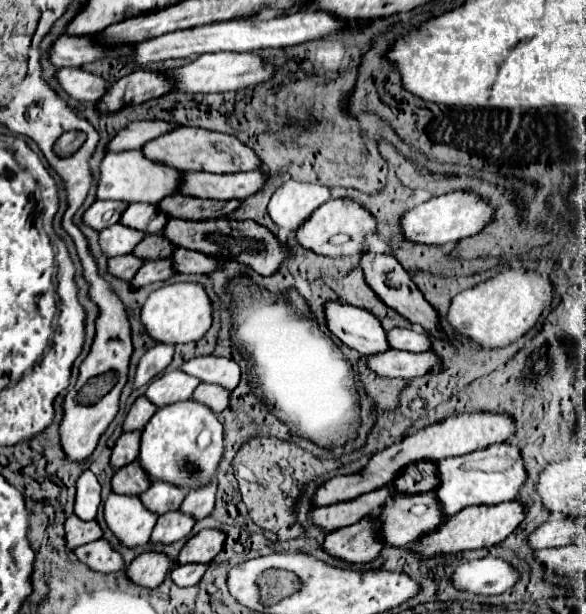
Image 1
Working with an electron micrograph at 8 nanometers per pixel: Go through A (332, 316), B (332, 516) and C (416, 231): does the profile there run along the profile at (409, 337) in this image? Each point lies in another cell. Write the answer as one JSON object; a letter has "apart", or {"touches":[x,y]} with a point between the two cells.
{"A":{"touches":[386,340]},"B":"apart","C":"apart"}

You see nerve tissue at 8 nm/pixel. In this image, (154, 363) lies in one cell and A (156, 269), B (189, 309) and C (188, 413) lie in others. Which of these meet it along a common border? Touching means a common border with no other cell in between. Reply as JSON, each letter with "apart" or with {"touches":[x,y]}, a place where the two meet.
{"A":"apart","B":{"touches":[165,343]},"C":"apart"}

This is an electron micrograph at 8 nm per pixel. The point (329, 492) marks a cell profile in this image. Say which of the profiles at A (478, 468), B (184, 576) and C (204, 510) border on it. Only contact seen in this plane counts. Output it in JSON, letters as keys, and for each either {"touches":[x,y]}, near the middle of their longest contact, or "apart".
{"A":{"touches":[470,451]},"B":"apart","C":"apart"}

